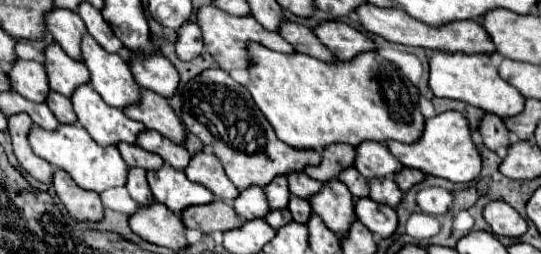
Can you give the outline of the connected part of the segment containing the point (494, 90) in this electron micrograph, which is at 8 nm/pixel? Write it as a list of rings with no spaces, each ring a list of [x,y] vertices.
[[[435,50],[429,56],[429,88],[435,96],[463,100],[485,112],[493,112],[499,118],[515,116],[523,110],[525,98],[509,82],[499,78],[497,68],[491,66],[487,54],[463,54],[463,52],[441,52]]]

